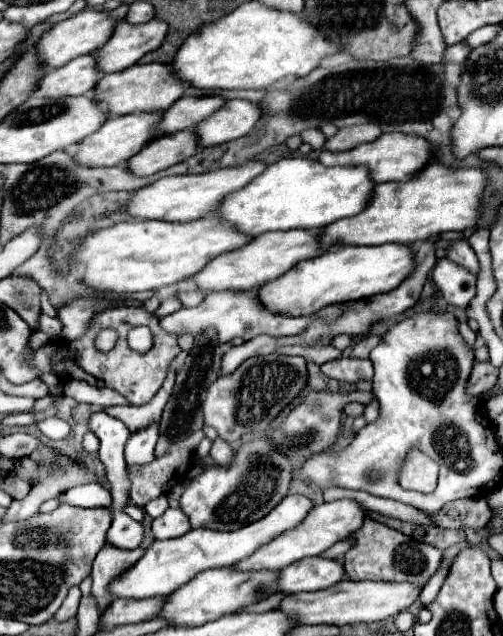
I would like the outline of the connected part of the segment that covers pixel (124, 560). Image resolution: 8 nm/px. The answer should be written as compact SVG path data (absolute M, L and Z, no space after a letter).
M106 543L102 547L102 551L96 555L94 559L94 567L92 567L92 595L98 601L98 607L104 611L112 597L108 593L108 583L118 577L120 573L124 573L128 567L132 567L140 557L144 555L144 549L134 549L134 551L122 551L118 547L110 547L110 543Z

